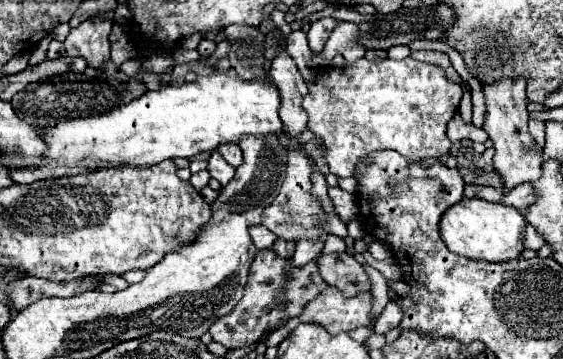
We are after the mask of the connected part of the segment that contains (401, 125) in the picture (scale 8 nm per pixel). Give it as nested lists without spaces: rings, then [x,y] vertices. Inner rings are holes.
[[[366,57],[344,63],[342,67],[328,67],[318,69],[316,79],[306,81],[308,95],[302,101],[302,109],[308,113],[308,129],[314,133],[314,143],[320,149],[322,157],[326,159],[330,173],[336,177],[352,177],[360,161],[368,159],[374,151],[398,151],[410,163],[424,161],[424,159],[438,159],[450,153],[450,139],[446,137],[446,125],[454,117],[460,105],[462,87],[450,81],[442,67],[432,63],[422,63],[412,57],[406,59],[382,59],[382,61],[368,61]]]

